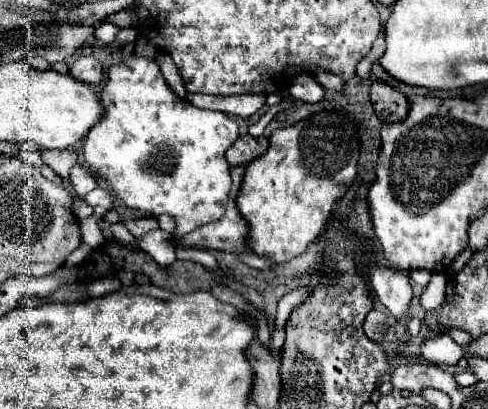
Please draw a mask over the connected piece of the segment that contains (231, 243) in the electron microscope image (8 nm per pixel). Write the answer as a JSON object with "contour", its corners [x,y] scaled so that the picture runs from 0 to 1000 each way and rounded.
{"contour":[[[477,406],[473,411],[477,455],[473,455],[473,469],[469,469],[461,523],[449,538],[416,548],[408,562],[383,572],[371,587],[375,601],[436,606],[436,611],[461,611],[461,616],[477,616],[477,621],[506,616],[502,582],[510,572],[510,557],[506,557],[506,543],[494,533],[494,523],[486,518],[486,504],[482,504],[482,484],[486,484],[486,469],[494,460],[498,421],[502,421],[502,406]]]}

